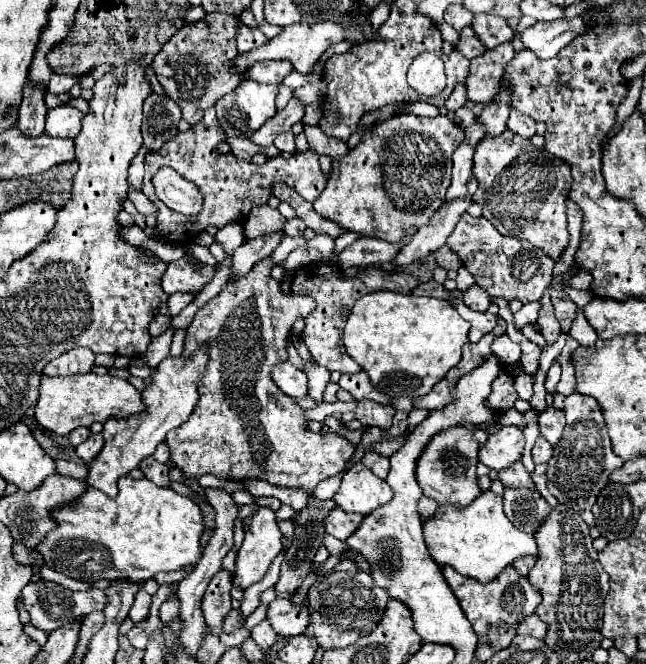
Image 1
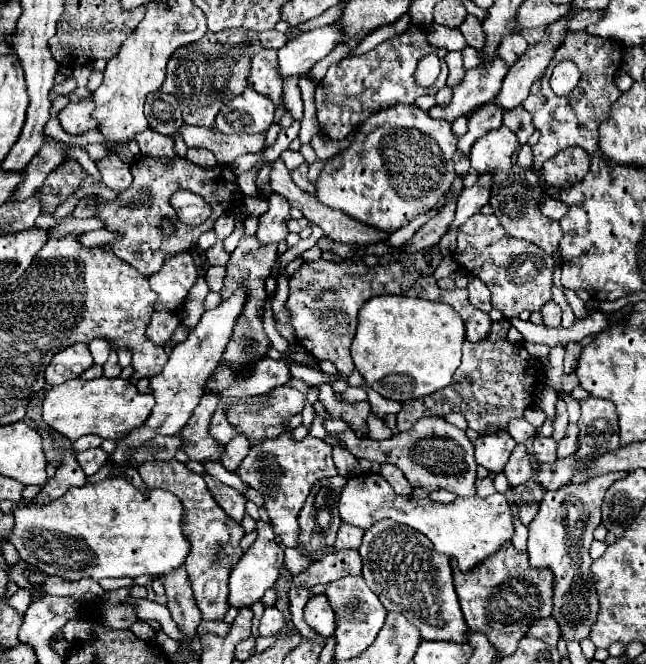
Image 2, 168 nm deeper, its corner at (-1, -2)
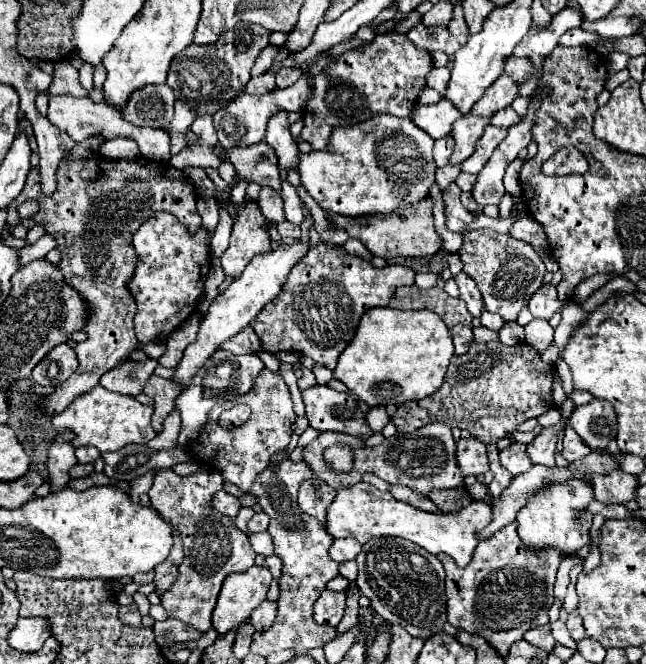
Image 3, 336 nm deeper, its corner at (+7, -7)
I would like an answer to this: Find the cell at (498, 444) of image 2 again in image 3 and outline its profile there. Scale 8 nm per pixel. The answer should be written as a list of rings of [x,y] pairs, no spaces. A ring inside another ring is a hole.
[[[469,438],[469,440],[459,440],[457,442],[457,452],[455,452],[459,470],[463,476],[479,476],[485,474],[489,470],[489,460],[487,460],[487,450],[483,446],[483,442],[479,442],[477,438]]]

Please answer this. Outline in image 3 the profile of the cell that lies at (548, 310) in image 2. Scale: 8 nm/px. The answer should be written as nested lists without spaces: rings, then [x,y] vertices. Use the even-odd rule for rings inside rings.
[[[543,284],[529,300],[529,310],[535,318],[549,320],[557,310],[561,310],[563,302],[557,298],[557,286],[555,284]]]

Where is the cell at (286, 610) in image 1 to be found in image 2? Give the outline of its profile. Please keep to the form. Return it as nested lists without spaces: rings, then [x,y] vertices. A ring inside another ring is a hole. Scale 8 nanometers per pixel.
[[[315,595],[309,599],[309,603],[305,605],[305,623],[315,629],[321,637],[331,637],[335,631],[335,613],[333,609],[327,605],[327,599],[323,595]]]

